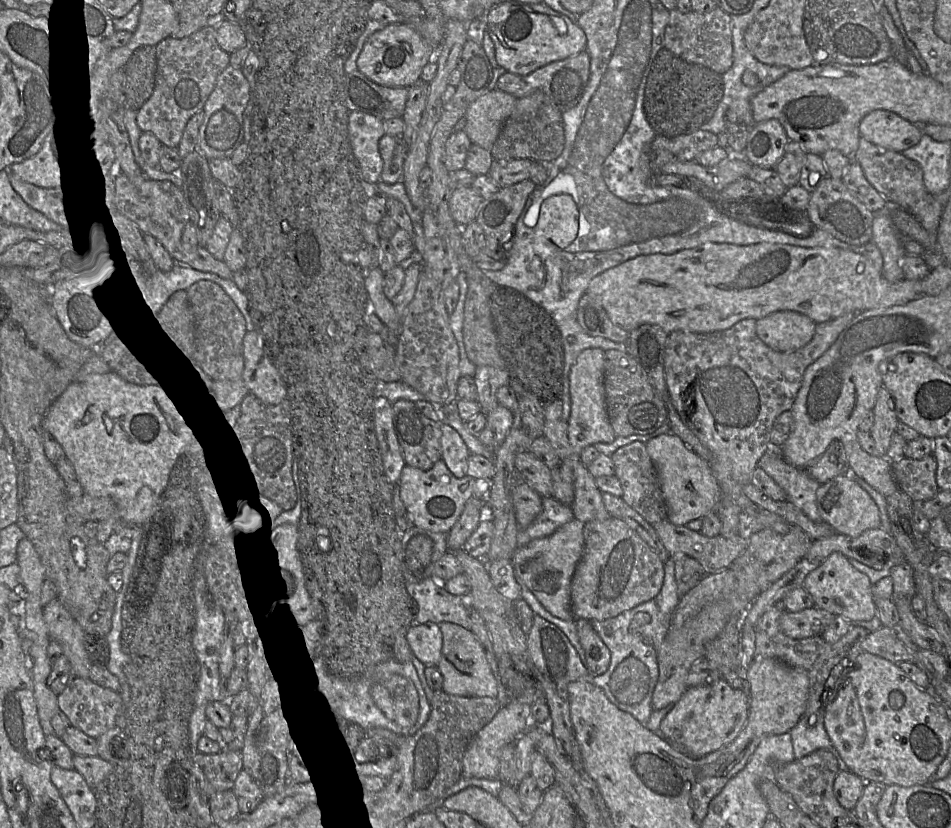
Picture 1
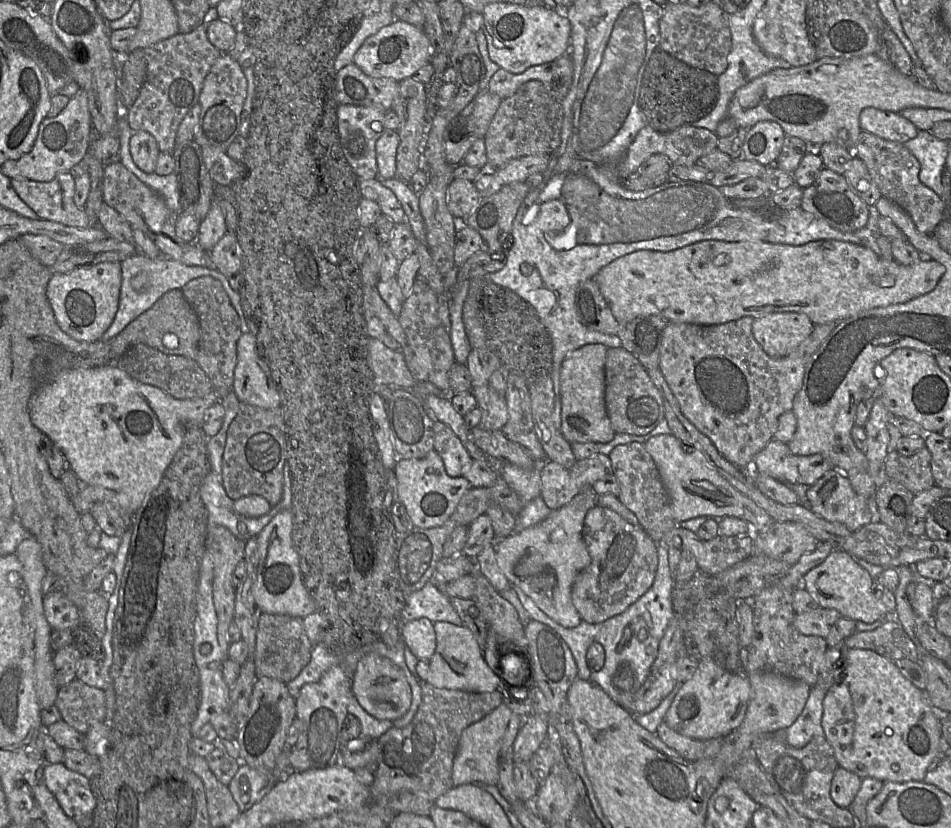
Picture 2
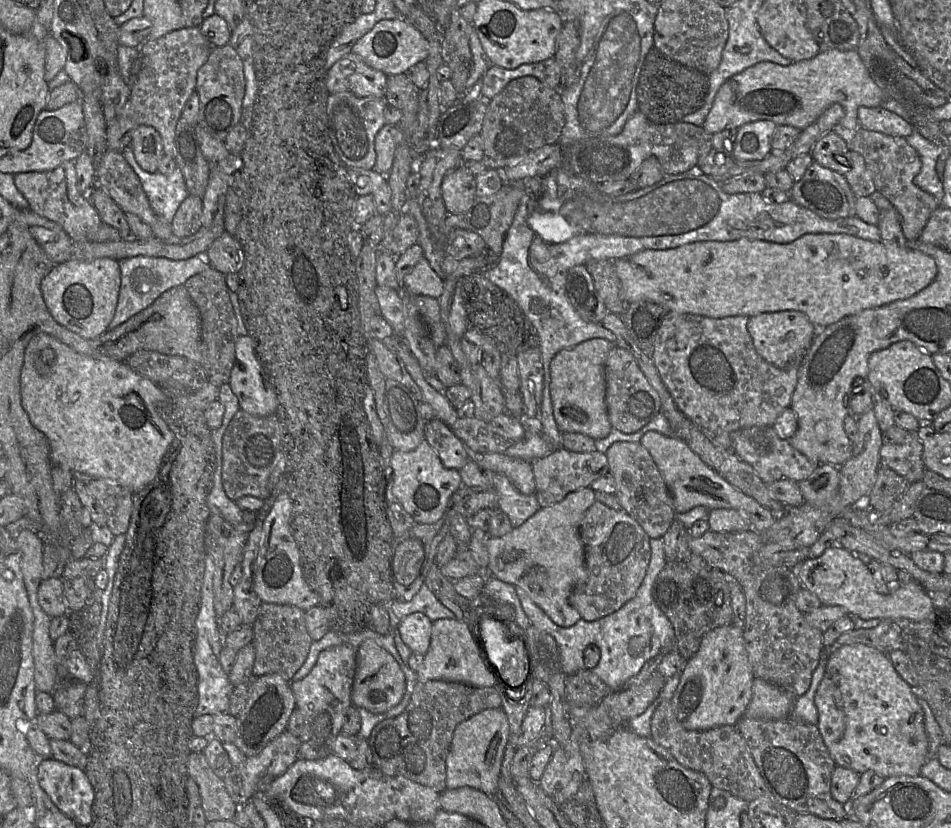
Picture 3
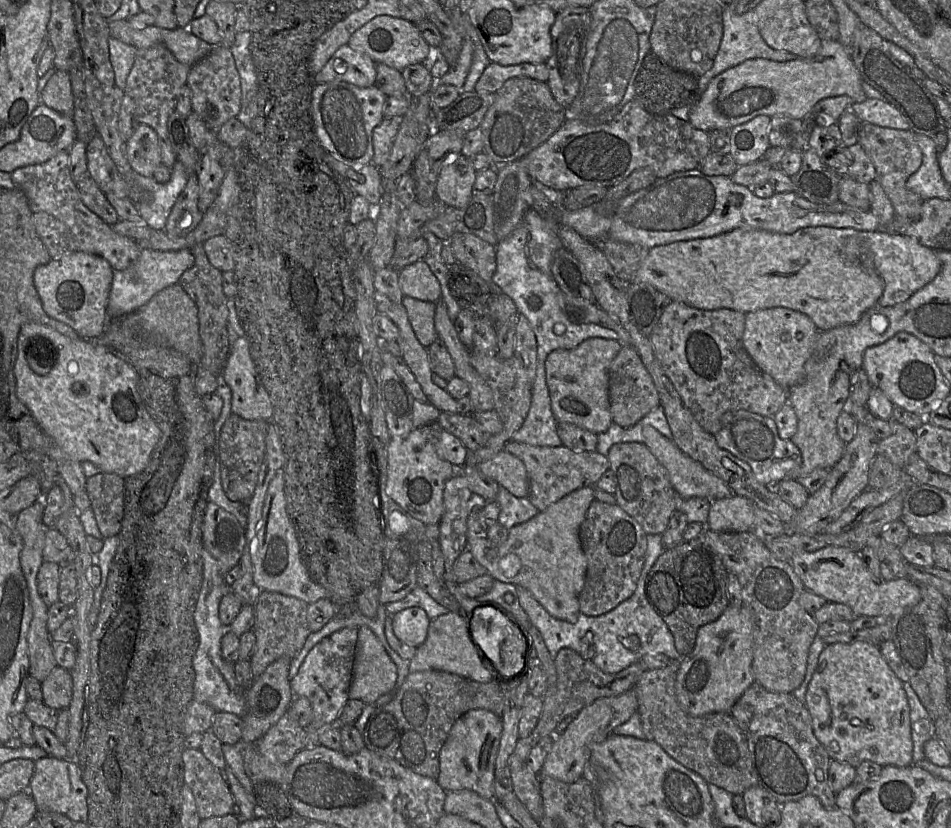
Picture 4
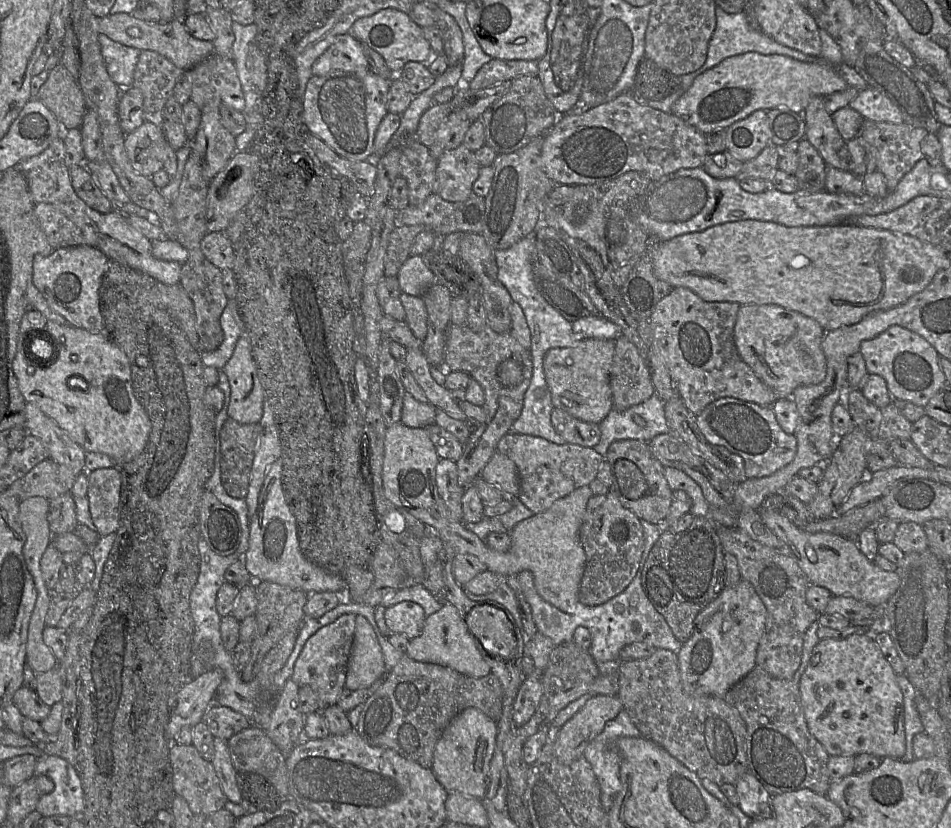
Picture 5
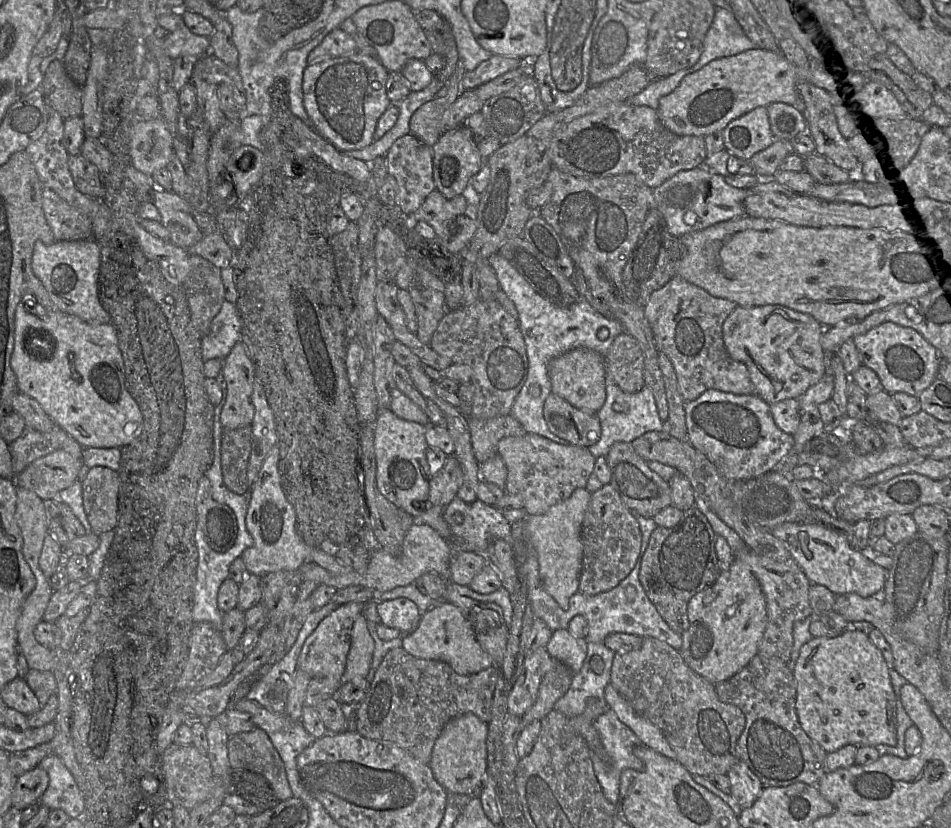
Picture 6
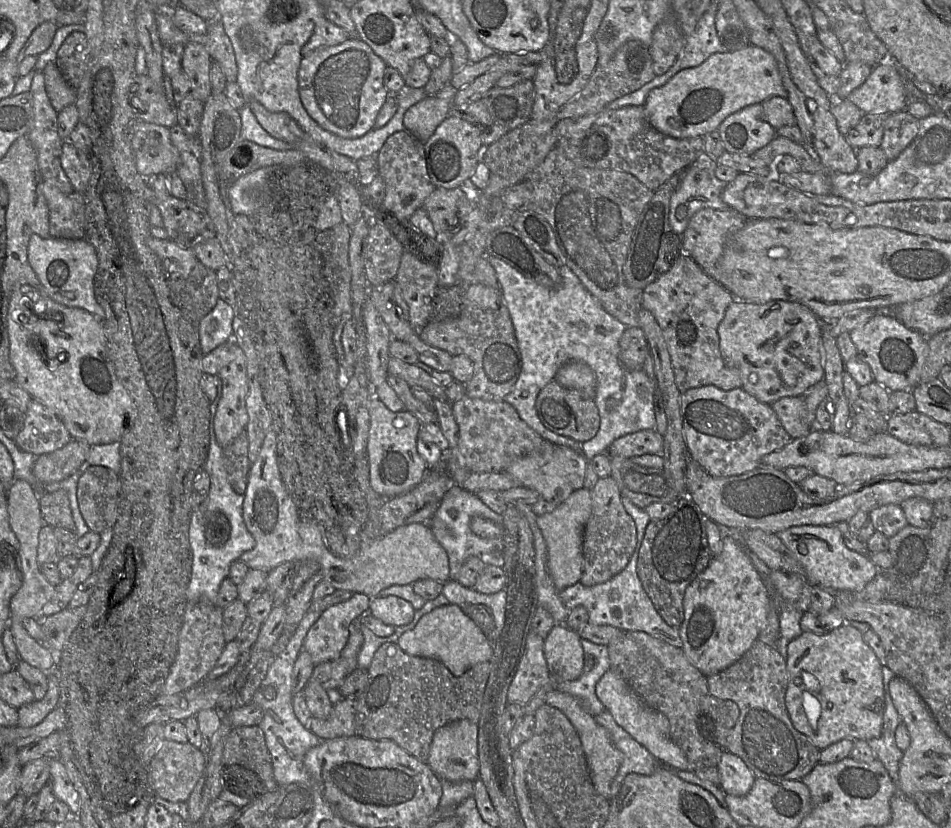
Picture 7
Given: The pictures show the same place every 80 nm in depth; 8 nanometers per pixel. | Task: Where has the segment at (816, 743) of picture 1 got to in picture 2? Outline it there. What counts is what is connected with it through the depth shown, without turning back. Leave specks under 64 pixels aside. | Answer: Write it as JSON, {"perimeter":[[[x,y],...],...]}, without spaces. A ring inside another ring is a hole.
{"perimeter":[[[822,676],[810,687],[810,692],[803,711],[795,722],[786,729],[787,744],[793,748],[806,746],[814,737],[824,737],[821,725],[823,706],[822,702],[828,689],[836,681],[825,683]]]}

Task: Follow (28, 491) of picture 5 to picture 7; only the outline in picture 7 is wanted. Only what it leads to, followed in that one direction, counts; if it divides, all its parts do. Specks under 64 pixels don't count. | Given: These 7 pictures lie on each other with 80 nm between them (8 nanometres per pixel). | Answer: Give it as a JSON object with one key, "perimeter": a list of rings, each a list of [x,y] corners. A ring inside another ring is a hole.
{"perimeter":[[[71,440],[64,447],[38,456],[33,474],[41,484],[58,482],[77,471],[86,461],[90,445],[82,440]]]}

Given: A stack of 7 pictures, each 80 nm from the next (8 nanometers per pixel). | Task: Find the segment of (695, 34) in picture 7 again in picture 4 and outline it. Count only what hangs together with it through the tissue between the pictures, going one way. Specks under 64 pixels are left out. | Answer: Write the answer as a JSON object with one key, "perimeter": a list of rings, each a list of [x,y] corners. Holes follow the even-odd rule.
{"perimeter":[[[730,4],[724,5],[722,11],[722,20],[723,36],[719,50],[715,56],[713,66],[698,80],[699,98],[714,77],[746,60],[764,58],[773,61],[785,62],[800,58],[796,54],[788,51],[773,49],[765,42],[760,34],[758,25],[756,24],[756,14],[754,10],[748,11],[744,14],[736,14],[733,12],[733,10],[731,10]]]}

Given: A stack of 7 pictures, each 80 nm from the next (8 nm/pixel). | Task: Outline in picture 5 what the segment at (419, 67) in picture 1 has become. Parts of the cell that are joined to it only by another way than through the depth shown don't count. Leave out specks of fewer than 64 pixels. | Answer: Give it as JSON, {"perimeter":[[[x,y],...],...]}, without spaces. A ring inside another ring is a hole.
{"perimeter":[[[383,9],[371,16],[358,19],[352,26],[350,34],[378,52],[394,74],[398,74],[407,62],[427,63],[433,56],[433,50],[424,36],[423,29],[408,13],[397,9]]]}

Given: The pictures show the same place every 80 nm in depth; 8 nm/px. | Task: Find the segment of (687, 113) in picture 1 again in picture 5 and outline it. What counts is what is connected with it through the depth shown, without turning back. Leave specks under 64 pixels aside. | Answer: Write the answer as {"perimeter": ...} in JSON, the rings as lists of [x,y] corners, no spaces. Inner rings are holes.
{"perimeter":[[[644,57],[640,62],[630,94],[642,105],[648,101],[661,101],[675,92],[681,77],[659,67],[651,59]]]}

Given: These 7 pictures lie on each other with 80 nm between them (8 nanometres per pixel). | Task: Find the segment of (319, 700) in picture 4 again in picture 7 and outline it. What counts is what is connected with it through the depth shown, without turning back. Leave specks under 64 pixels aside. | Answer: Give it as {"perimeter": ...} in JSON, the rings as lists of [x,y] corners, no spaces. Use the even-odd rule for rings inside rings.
{"perimeter":[[[356,592],[348,600],[332,605],[321,612],[318,620],[310,627],[302,647],[302,650],[310,654],[315,666],[341,657],[341,652],[349,638],[350,624],[369,611],[371,599],[366,594]]]}

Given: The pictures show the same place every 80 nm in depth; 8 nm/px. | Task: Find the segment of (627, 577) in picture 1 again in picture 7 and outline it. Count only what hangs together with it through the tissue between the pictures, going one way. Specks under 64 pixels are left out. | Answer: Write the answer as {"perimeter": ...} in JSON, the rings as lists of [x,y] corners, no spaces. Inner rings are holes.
{"perimeter":[[[600,477],[590,493],[591,514],[583,532],[580,578],[587,587],[604,583],[620,573],[627,566],[637,544],[636,524],[622,504],[622,496],[613,477]]]}

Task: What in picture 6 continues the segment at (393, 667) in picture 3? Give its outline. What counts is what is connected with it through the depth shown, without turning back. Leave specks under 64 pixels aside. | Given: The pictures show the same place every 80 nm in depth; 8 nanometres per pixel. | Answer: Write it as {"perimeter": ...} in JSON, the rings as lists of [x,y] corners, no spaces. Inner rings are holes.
{"perimeter":[[[359,614],[353,624],[342,682],[350,681],[358,676],[366,678],[371,667],[374,646],[367,620],[362,614]]]}

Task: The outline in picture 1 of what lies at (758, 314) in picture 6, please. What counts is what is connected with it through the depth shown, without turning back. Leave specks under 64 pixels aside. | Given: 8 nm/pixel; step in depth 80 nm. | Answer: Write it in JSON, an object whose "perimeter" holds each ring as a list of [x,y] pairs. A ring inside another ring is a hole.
{"perimeter":[[[778,311],[756,320],[757,336],[772,350],[793,352],[808,344],[816,323],[796,311]]]}

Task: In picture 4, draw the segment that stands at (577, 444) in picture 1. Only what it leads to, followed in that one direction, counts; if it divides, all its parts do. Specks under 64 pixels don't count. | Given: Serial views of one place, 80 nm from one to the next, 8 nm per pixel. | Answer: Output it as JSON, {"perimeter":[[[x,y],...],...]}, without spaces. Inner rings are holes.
{"perimeter":[[[589,338],[573,349],[556,349],[545,360],[546,383],[557,422],[586,429],[596,435],[612,423],[608,394],[609,367],[621,348],[616,340]]]}

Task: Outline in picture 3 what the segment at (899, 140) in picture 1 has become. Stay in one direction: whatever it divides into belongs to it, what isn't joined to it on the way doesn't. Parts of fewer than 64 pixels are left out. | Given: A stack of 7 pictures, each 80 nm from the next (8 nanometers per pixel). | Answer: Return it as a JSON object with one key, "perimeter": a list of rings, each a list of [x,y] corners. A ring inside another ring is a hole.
{"perimeter":[[[882,106],[860,107],[858,120],[860,127],[890,136],[907,138],[913,133],[913,126],[909,122]]]}

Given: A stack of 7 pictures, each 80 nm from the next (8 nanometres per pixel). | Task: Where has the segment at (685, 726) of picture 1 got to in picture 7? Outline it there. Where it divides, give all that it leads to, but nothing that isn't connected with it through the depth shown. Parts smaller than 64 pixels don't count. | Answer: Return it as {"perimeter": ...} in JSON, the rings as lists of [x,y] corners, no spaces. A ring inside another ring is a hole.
{"perimeter":[[[724,536],[722,552],[714,556],[707,568],[686,588],[683,608],[684,620],[679,628],[683,653],[695,668],[708,677],[735,663],[758,640],[772,601],[750,556],[733,538]]]}

